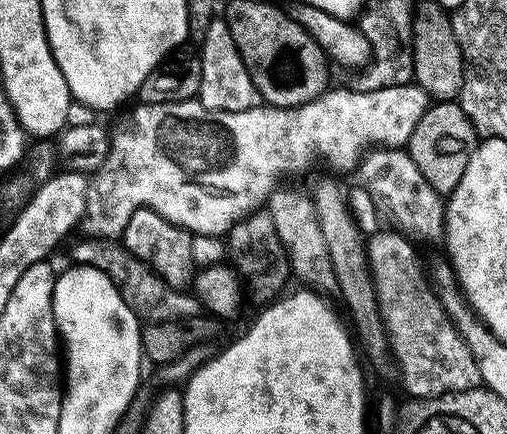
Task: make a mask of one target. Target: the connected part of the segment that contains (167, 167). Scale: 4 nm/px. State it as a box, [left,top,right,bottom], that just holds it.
[80,83,428,239]

